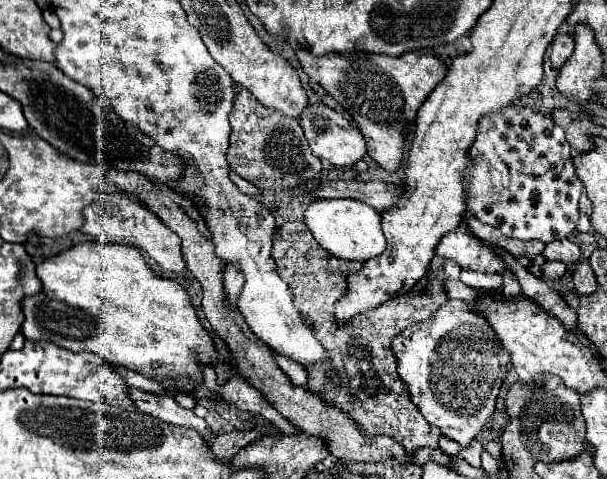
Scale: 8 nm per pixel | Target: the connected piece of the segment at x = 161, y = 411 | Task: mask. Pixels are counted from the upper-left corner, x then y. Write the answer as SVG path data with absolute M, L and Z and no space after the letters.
M130 388L132 400L136 402L138 410L144 414L152 414L168 424L176 424L176 426L192 426L194 430L198 430L198 434L202 434L202 438L212 440L214 432L208 426L208 422L204 418L198 418L192 410L182 408L174 396L156 396L138 388Z

